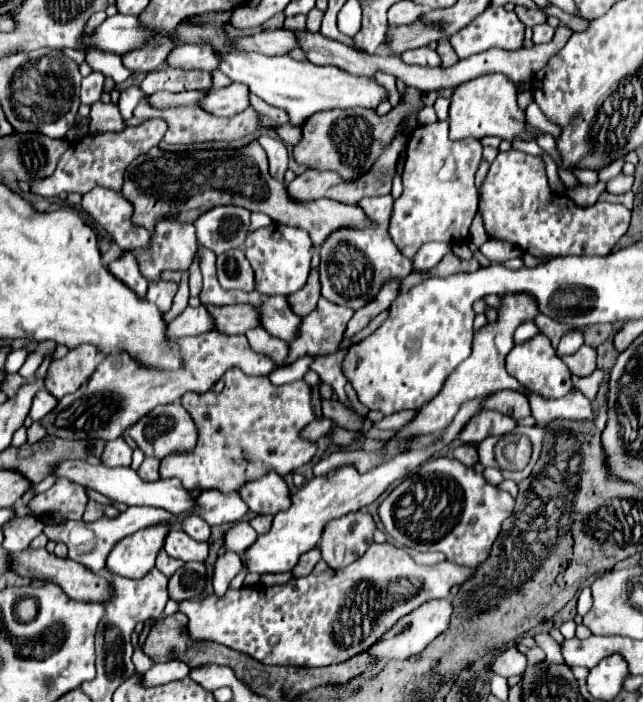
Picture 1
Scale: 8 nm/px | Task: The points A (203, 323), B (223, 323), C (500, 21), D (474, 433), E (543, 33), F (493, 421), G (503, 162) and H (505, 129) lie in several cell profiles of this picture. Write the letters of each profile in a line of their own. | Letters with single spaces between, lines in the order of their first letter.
A
B
C
D F
E
G
H

